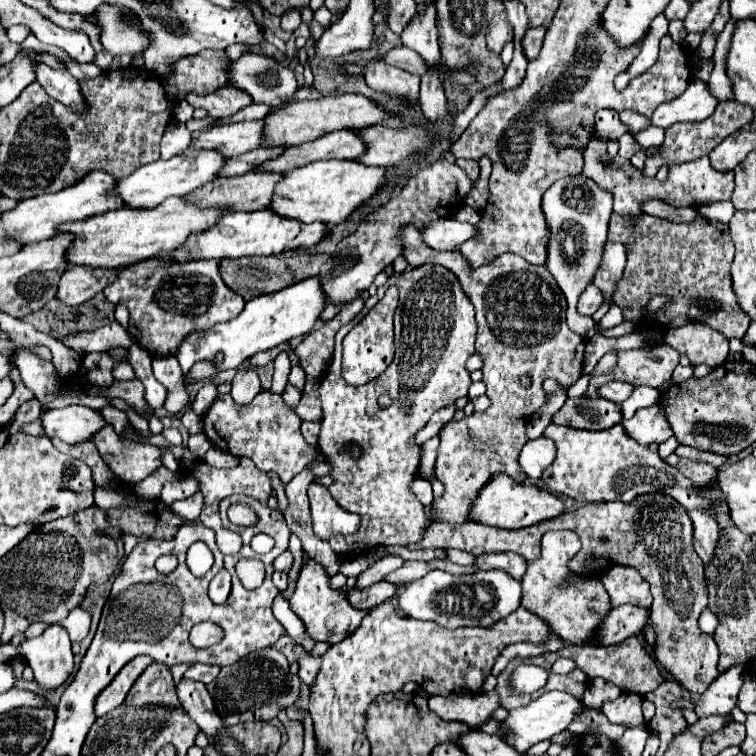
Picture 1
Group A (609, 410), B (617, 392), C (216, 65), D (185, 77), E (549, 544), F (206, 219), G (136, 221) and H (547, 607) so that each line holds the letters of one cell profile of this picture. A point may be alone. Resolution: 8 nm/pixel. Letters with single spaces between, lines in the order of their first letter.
A
B
C D
E H
F G

